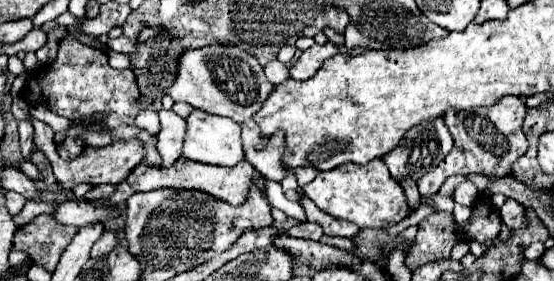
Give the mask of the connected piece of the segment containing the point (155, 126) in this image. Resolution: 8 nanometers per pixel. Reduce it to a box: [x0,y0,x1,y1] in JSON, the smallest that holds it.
[135,110,160,135]

